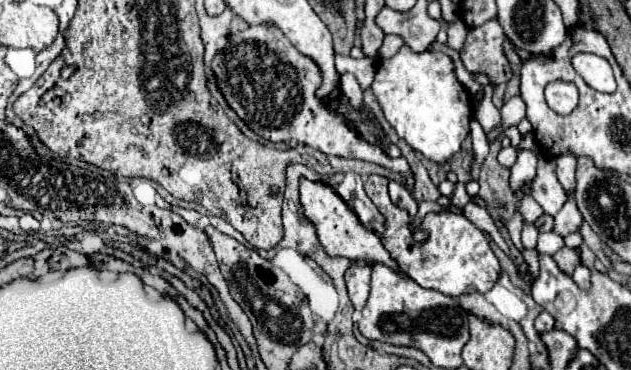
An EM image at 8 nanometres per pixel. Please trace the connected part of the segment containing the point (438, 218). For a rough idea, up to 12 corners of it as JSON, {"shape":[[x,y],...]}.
{"shape":[[371,175],[369,199],[399,271],[449,297],[487,293],[501,267],[467,217],[427,215],[429,241]]}

